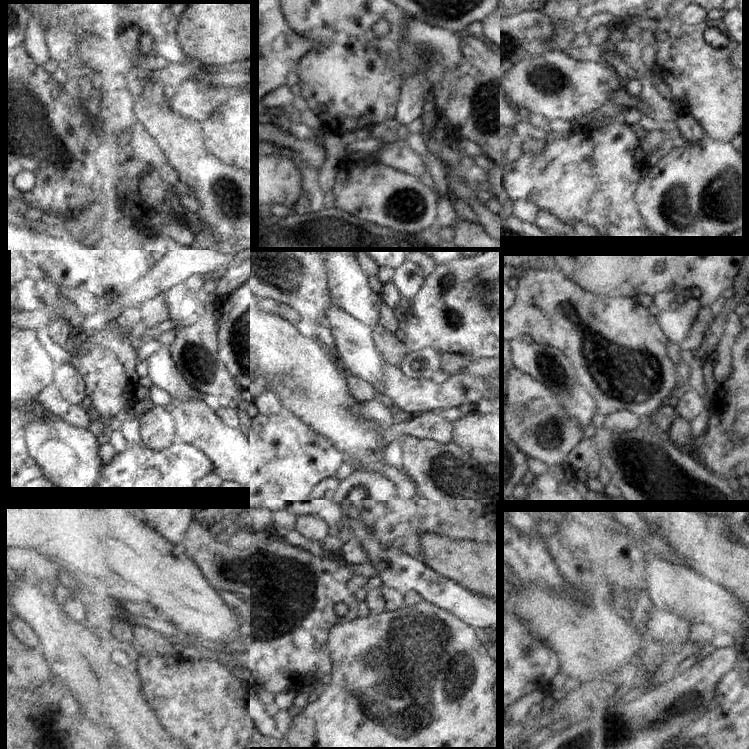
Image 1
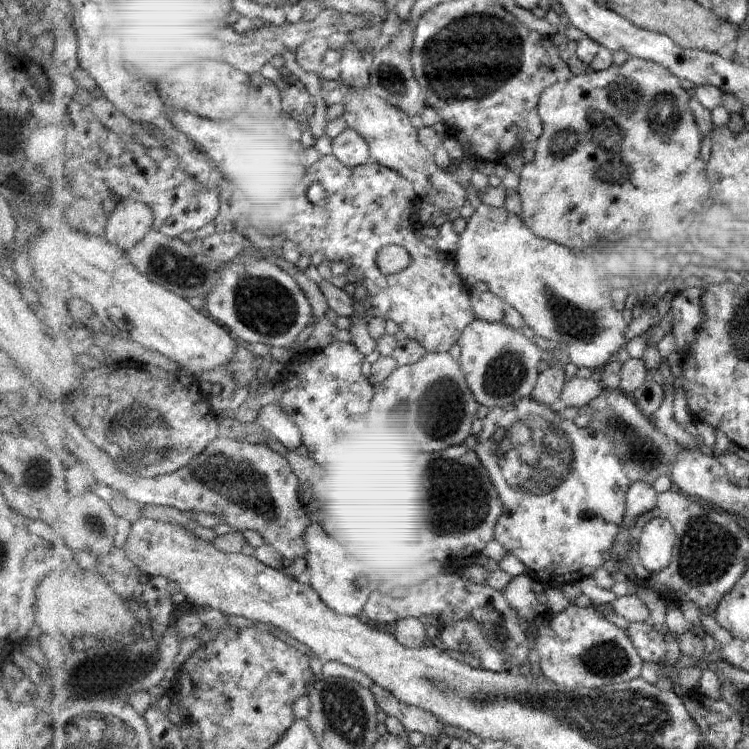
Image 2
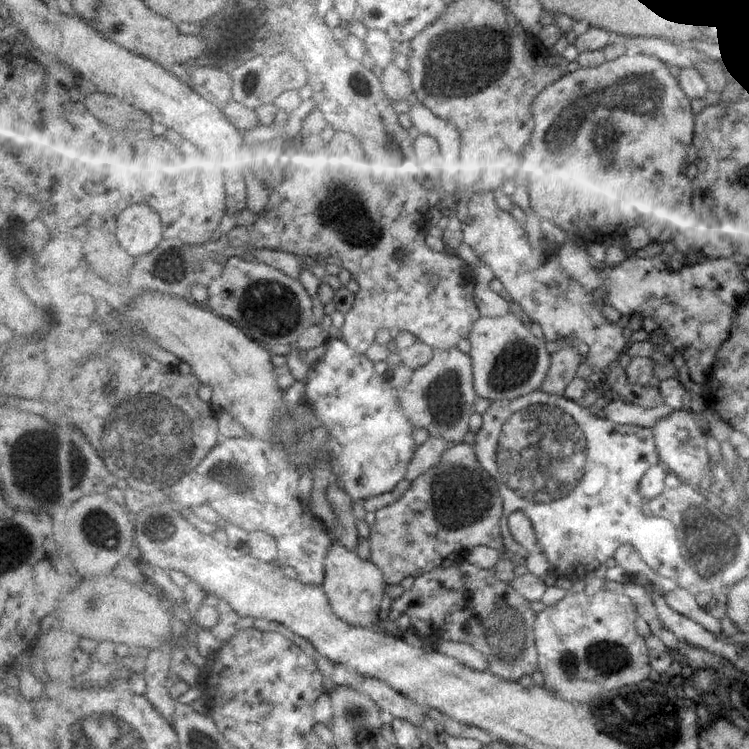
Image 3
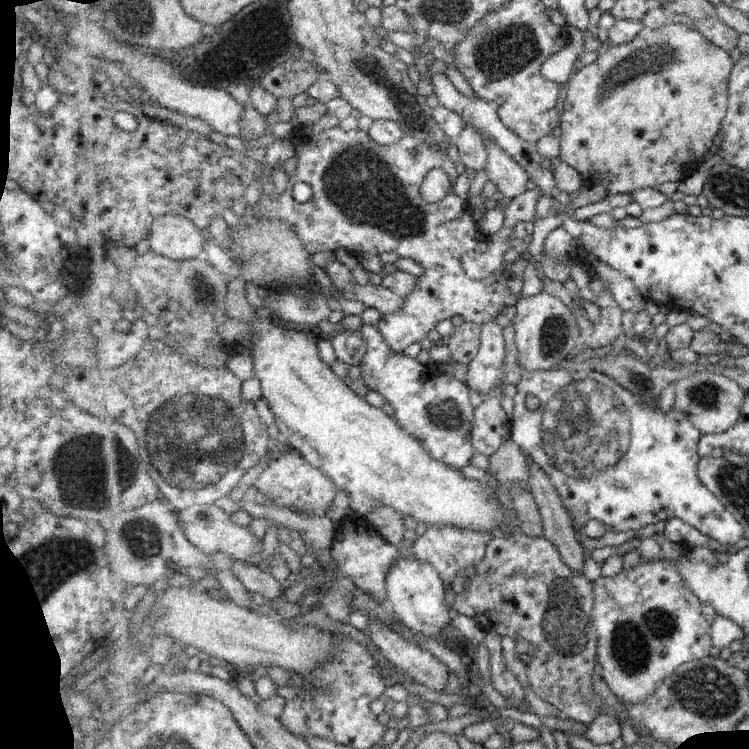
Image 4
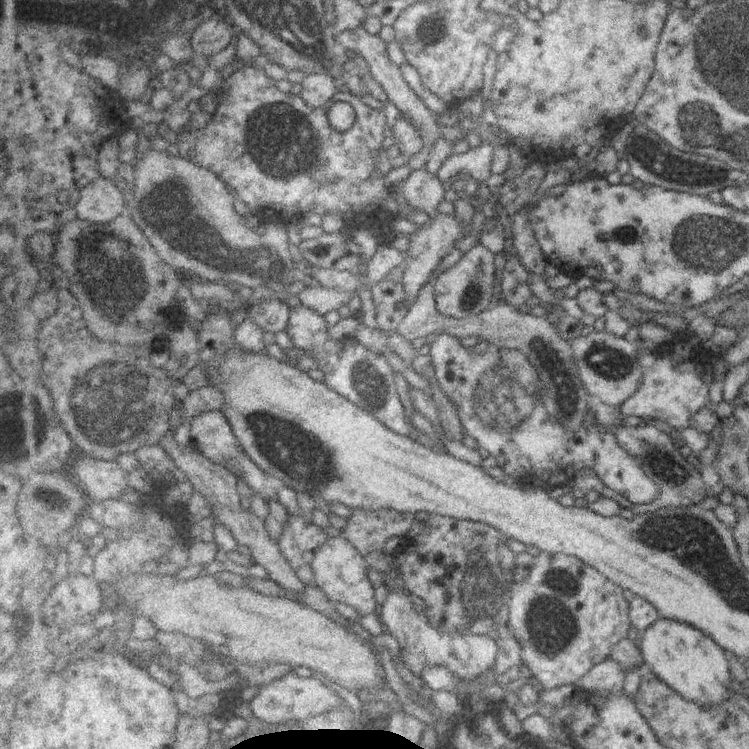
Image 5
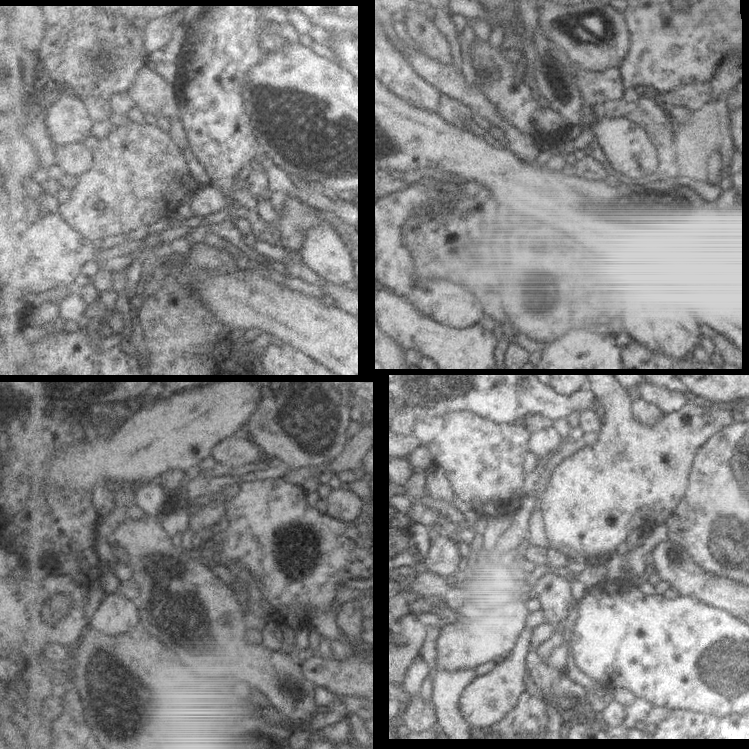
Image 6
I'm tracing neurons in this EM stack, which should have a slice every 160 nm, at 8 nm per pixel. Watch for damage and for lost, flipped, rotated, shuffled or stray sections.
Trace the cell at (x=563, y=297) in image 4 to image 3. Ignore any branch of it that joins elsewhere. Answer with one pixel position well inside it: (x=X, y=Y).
(x=565, y=362)

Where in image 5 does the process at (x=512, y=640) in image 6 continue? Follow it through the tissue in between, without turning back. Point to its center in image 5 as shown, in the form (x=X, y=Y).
(x=433, y=241)

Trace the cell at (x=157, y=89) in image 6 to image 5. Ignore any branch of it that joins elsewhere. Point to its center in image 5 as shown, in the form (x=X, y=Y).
(x=218, y=484)

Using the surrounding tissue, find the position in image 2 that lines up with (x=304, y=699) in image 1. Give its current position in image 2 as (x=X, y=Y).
(x=514, y=160)

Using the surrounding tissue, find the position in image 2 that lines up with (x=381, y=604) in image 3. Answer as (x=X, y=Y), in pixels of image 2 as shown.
(x=375, y=603)

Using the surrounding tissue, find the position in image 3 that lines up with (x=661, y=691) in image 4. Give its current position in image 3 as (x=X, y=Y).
(x=598, y=719)

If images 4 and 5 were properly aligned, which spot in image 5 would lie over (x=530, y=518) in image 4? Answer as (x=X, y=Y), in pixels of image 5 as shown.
(x=447, y=486)

